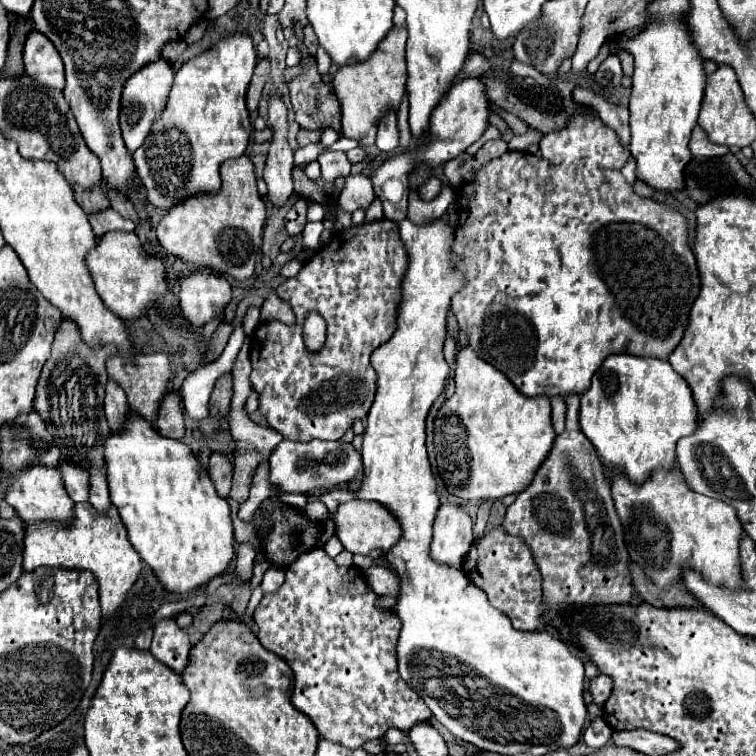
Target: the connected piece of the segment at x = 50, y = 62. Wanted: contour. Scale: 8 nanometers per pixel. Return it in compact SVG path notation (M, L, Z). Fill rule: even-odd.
M31 29L23 47L23 61L25 61L25 73L29 77L35 77L35 81L39 81L41 85L55 89L65 87L63 61L55 45L43 33Z

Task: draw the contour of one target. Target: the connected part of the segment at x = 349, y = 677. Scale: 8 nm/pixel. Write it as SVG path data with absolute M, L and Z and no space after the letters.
M315 547L299 555L285 571L285 583L275 593L263 595L253 619L259 627L259 641L289 661L295 673L293 705L315 723L319 735L327 741L357 749L363 747L365 741L383 737L391 727L409 731L415 723L429 721L431 711L413 689L407 689L395 669L395 641L399 639L397 617L391 617L389 609L375 607L377 595L365 585L357 569L339 567L323 549Z

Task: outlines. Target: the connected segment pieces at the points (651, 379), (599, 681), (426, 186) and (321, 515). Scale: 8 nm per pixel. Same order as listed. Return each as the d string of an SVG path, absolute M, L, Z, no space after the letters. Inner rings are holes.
M609 355L601 369L593 375L591 387L581 397L581 429L595 445L603 467L611 475L613 471L623 471L633 483L643 483L653 469L673 469L675 467L675 443L679 437L693 433L697 429L699 413L693 401L687 381L671 367L665 359L637 357L637 355Z
M599 675L599 677L591 679L589 691L591 691L593 703L603 705L603 703L607 701L607 697L611 695L611 677L607 677L607 675Z
M431 177L429 181L425 181L425 183L419 187L419 197L421 197L423 201L431 201L431 199L435 199L435 197L439 195L439 191L441 191L441 181L439 181L437 177Z
M311 501L311 503L303 509L303 513L305 513L305 517L309 517L309 521L315 521L315 523L325 521L325 519L329 517L329 511L327 511L327 507L325 507L321 501Z

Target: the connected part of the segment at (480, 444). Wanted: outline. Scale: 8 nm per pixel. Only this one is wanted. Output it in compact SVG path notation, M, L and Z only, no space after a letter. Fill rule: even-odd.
M463 347L455 363L455 395L443 403L435 419L437 465L447 491L465 501L493 501L521 493L555 439L549 399L523 397L499 369L479 359L471 347Z

